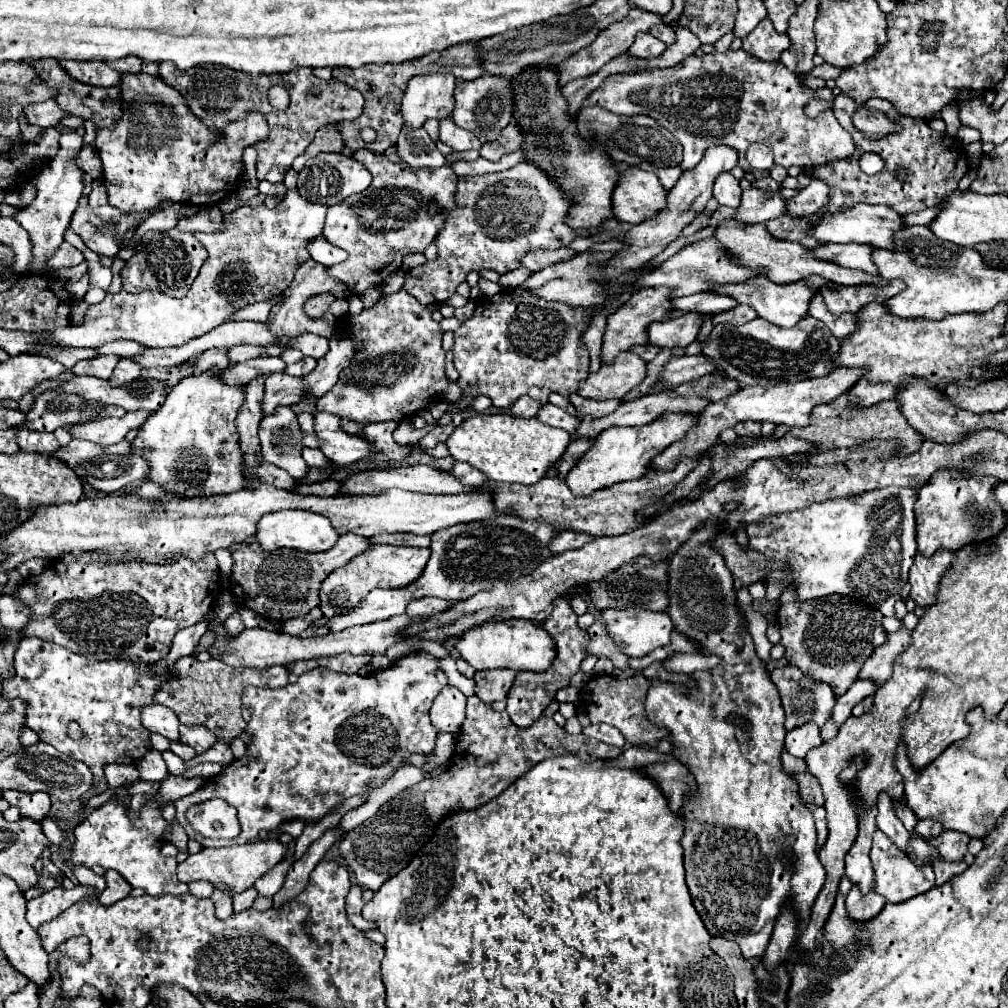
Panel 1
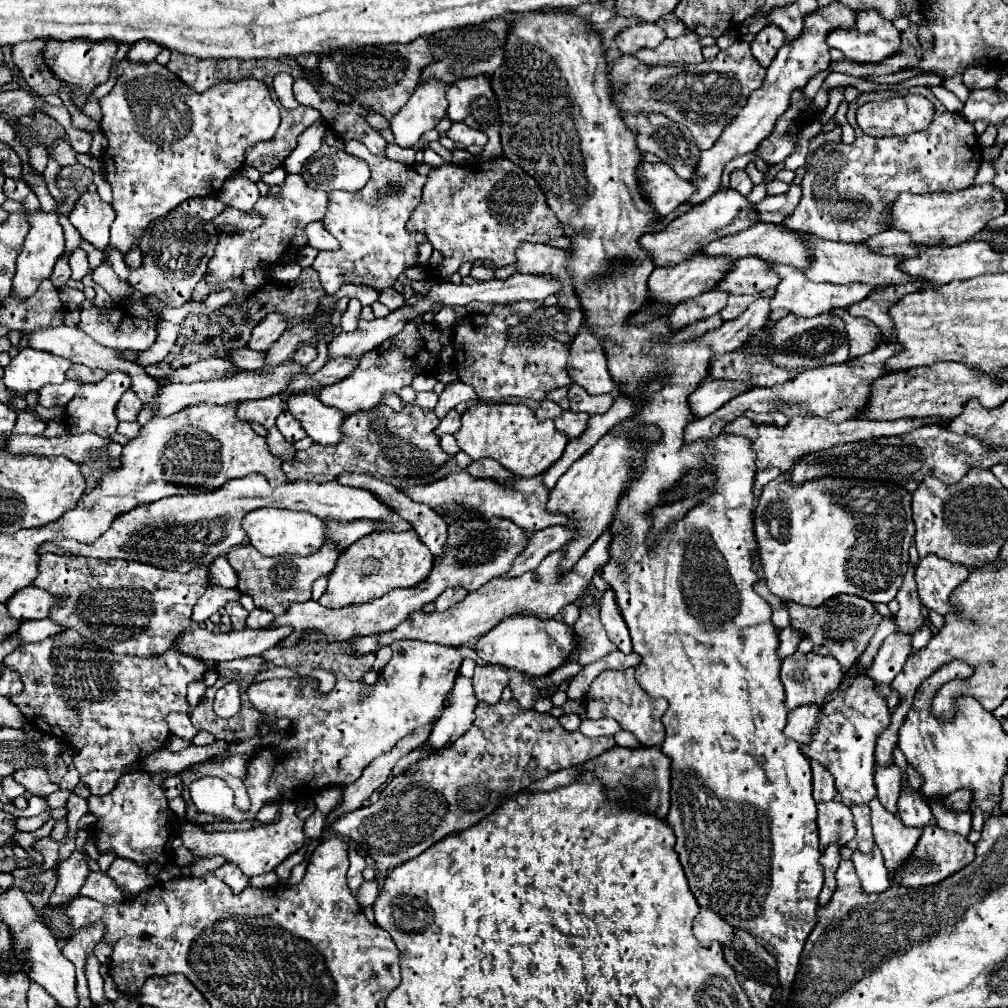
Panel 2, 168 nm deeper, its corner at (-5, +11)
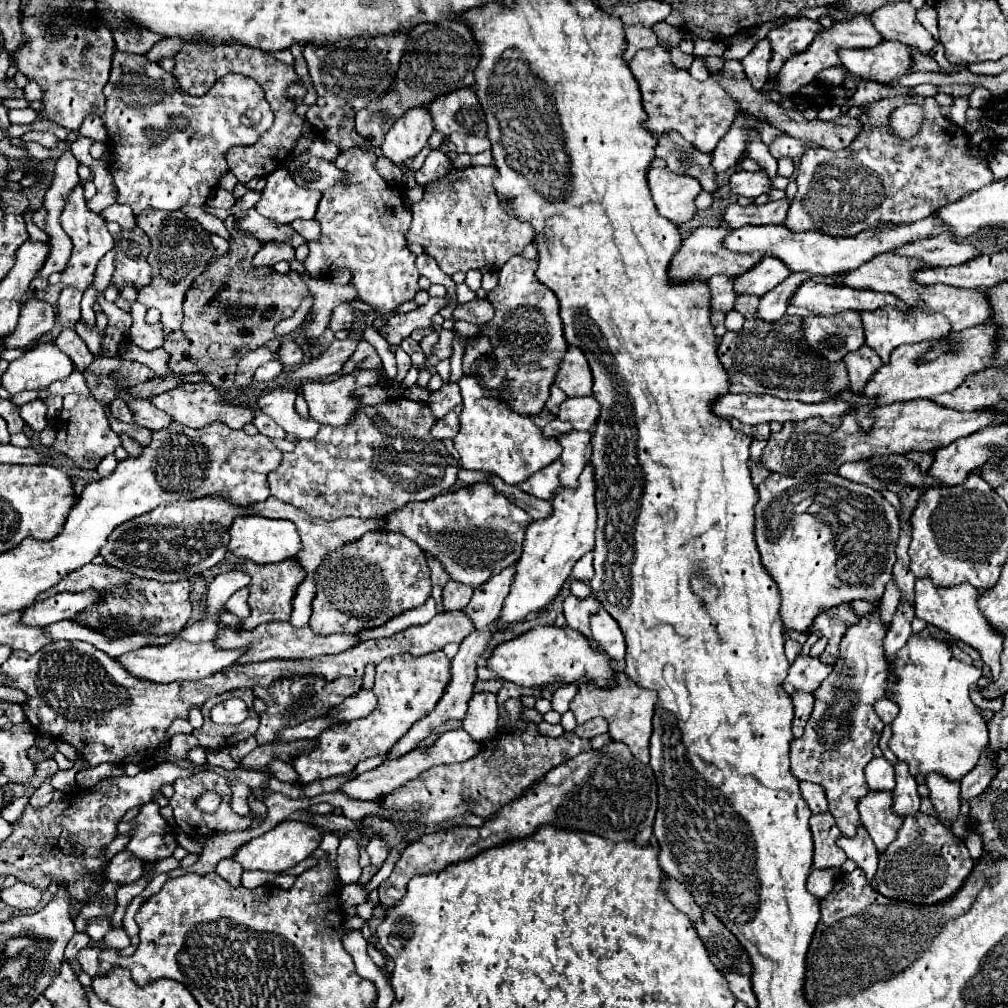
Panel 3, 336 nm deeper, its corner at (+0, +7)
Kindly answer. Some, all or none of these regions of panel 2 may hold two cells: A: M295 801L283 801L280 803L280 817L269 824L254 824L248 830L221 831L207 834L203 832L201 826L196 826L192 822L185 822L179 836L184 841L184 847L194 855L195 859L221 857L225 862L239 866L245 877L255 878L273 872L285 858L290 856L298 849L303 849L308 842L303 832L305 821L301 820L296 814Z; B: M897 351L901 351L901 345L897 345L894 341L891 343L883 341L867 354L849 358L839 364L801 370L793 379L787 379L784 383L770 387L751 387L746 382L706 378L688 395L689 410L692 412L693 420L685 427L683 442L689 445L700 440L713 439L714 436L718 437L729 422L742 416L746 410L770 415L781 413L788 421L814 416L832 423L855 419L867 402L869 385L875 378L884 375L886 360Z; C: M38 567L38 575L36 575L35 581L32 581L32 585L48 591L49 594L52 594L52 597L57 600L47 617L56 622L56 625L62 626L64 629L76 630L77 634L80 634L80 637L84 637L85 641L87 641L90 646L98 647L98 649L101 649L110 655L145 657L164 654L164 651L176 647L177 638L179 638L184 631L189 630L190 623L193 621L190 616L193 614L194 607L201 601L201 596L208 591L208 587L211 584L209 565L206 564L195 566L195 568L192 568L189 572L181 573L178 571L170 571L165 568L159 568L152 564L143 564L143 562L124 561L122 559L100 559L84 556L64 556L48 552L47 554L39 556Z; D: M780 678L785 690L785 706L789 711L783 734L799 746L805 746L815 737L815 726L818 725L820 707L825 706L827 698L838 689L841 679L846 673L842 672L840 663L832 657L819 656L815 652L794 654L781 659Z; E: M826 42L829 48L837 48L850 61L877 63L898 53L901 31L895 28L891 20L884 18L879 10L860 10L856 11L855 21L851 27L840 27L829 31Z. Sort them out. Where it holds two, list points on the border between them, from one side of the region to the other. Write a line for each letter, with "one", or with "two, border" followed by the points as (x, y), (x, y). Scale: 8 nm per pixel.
A: one
B: two, border (750, 388), (733, 395), (714, 411), (693, 419)
C: one
D: two, border (819, 707), (815, 704), (805, 704), (798, 705), (789, 711)
E: one

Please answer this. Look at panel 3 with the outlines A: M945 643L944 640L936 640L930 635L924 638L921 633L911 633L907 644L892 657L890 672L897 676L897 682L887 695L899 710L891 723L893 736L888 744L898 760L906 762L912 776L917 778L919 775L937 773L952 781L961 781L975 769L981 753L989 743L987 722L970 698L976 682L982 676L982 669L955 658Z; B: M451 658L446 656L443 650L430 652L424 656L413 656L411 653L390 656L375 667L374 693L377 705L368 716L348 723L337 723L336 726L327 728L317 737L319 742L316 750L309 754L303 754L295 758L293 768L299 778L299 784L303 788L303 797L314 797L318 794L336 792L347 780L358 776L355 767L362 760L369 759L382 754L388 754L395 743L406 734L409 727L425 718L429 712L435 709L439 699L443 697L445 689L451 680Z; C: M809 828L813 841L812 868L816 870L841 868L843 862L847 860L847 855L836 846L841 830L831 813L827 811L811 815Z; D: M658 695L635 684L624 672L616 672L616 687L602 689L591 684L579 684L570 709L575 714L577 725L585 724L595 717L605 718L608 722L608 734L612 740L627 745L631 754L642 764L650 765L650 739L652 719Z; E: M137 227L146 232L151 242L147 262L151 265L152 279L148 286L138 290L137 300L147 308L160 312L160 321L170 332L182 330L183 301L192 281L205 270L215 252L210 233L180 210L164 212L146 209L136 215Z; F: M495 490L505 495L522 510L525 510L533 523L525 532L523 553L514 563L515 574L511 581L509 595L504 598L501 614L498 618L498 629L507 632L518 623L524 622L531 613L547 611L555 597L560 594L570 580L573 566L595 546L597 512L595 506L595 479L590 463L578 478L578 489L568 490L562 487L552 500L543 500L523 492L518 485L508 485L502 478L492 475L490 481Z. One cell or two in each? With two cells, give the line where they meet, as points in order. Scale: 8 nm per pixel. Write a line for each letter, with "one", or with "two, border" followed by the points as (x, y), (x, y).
A: one
B: two, border (354, 771), (351, 770), (346, 773), (324, 777), (302, 785)
C: one
D: one
E: one
F: two, border (551, 501), (552, 509), (548, 516), (534, 521)

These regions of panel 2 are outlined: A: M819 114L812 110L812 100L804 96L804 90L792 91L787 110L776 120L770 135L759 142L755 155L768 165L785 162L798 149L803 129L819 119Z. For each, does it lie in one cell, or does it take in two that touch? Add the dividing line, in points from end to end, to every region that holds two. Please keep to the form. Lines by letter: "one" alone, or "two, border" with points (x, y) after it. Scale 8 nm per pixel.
A: one

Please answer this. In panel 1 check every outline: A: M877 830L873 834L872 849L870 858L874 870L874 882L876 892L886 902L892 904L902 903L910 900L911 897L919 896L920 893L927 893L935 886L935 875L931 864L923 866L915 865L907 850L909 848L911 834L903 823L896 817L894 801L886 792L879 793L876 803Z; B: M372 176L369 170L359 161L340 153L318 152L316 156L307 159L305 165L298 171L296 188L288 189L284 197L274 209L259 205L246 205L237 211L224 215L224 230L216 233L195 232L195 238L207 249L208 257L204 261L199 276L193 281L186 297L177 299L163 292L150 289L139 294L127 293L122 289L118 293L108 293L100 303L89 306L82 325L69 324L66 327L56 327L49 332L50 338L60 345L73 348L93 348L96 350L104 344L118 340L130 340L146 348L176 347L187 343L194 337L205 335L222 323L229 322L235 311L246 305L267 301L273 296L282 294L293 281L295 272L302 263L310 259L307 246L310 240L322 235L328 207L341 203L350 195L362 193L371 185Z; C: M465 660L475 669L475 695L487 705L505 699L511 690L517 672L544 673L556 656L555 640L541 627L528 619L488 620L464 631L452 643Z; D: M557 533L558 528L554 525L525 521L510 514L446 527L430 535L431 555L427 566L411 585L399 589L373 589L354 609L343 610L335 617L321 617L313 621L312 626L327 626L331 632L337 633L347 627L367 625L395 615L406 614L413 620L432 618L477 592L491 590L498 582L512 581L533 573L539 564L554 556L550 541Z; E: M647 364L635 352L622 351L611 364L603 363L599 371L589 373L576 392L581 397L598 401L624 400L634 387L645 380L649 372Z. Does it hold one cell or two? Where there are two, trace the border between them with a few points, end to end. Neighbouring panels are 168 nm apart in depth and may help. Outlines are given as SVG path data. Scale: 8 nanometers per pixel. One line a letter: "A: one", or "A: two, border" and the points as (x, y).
A: two, border (877, 828), (901, 851), (906, 851)
B: two, border (296, 188), (303, 197), (314, 202), (320, 202), (327, 208)
C: two, border (476, 671), (480, 669), (512, 668), (516, 672)
D: two, border (454, 603), (434, 595), (422, 596), (413, 600), (406, 607), (406, 613)
E: one

